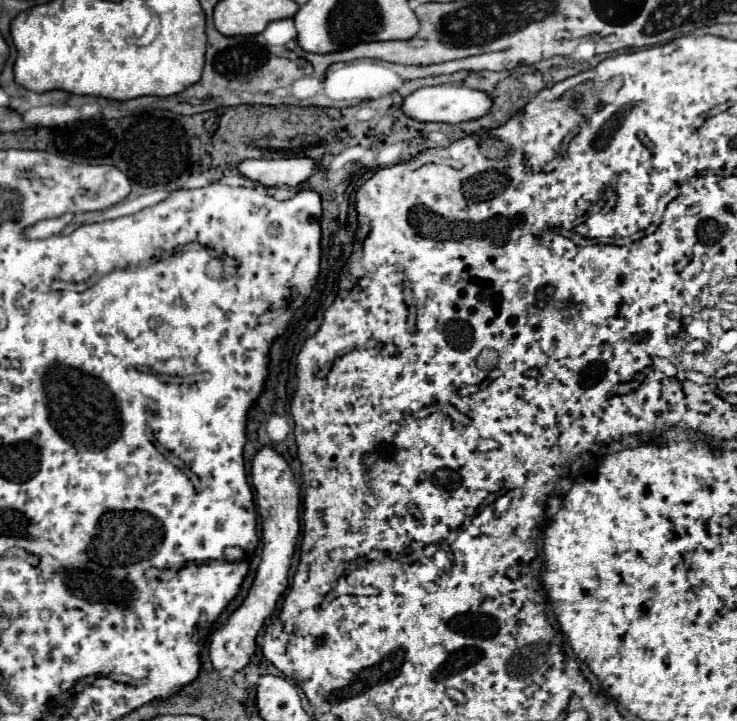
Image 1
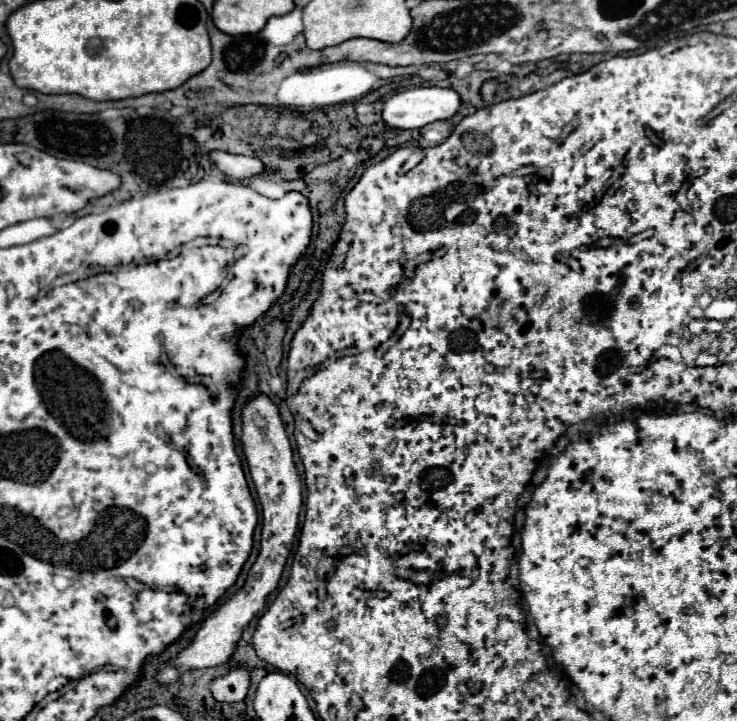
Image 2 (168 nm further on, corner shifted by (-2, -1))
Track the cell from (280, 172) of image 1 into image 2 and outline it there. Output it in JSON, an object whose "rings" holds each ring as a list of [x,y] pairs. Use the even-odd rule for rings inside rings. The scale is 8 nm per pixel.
{"rings":[[[211,152],[211,160],[217,164],[217,168],[221,172],[225,172],[231,178],[237,180],[245,180],[245,178],[253,178],[259,174],[269,172],[263,162],[255,156],[235,156],[235,154],[227,154],[227,152]]]}

